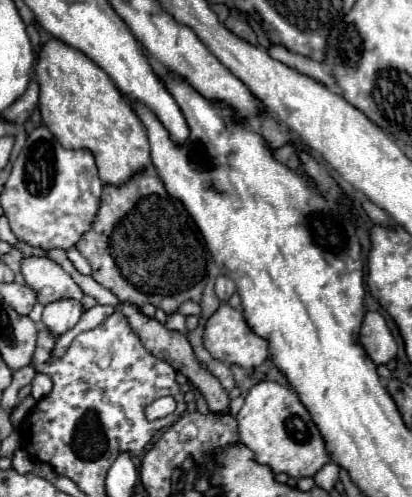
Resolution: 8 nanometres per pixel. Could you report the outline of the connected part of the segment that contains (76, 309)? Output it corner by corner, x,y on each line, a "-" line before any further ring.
63,299
63,301
55,301
55,303
45,305
43,323
51,333
61,337
65,331
69,331
71,327
77,325
77,321
81,319
83,313
85,313
85,309
83,309
81,301

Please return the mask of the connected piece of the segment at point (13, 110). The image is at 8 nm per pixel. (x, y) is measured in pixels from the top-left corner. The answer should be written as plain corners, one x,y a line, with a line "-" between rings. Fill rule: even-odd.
35,81
29,83
27,91
1,113
1,119
9,121
9,123
25,123
31,115
31,111
37,107
39,101
39,85

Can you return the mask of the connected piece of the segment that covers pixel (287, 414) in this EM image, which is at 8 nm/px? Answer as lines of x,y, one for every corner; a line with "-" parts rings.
259,381
247,391
245,403
237,413
237,423
239,439
253,451
255,461
267,465
273,473
287,473
297,479
313,477
329,463
323,437
291,387
275,381

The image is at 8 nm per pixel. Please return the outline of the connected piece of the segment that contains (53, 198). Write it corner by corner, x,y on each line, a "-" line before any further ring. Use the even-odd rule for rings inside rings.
47,127
29,133
25,149
13,163
1,205
17,239
35,247
69,249
91,227
99,209
103,183
97,175
93,153
87,149
63,149

